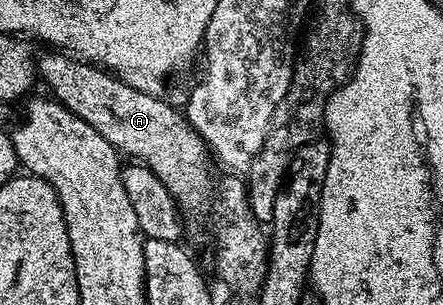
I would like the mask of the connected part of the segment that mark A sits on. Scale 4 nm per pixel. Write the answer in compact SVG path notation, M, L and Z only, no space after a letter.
M57 48L46 49L46 54L36 59L35 70L45 81L45 86L50 95L56 101L61 102L79 120L87 120L107 144L111 144L122 155L136 160L138 163L148 166L162 184L171 192L171 196L177 201L178 211L183 212L186 223L194 222L197 226L202 226L205 230L213 230L213 242L217 245L217 270L221 273L221 278L229 286L249 286L253 281L264 275L267 269L267 234L263 231L262 223L253 217L249 210L249 195L247 186L240 177L225 176L225 179L218 184L213 179L215 162L209 152L209 145L201 139L199 132L191 128L191 124L186 120L184 113L177 110L169 102L164 102L164 97L147 92L139 92L131 88L120 78L114 76L110 71L94 64L88 60L82 60L69 52L62 52Z

